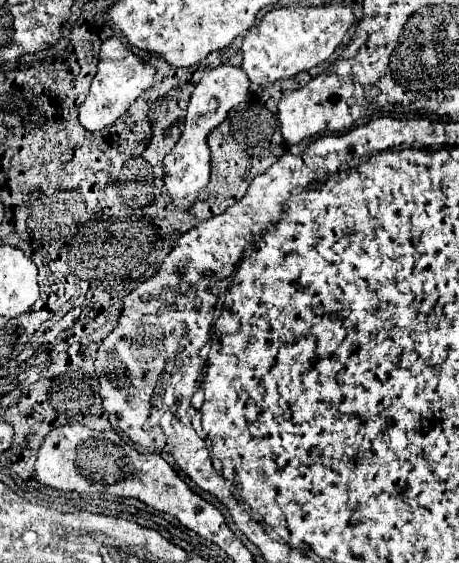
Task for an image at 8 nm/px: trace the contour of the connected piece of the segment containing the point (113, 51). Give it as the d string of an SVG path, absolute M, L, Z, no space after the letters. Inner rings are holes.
M108 37L100 47L100 63L98 63L98 71L92 81L90 93L86 101L80 105L80 117L78 117L80 123L90 131L110 127L118 117L126 113L126 109L144 91L148 91L154 85L154 77L156 77L156 67L148 59L132 53L132 49L126 47L120 39Z

